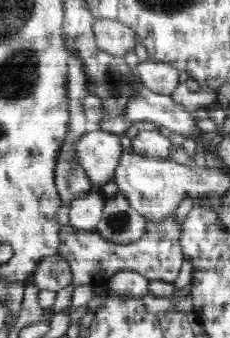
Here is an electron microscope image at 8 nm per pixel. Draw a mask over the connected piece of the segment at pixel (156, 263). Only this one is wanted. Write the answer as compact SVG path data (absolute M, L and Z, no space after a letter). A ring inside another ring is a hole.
M175 211L172 217L166 217L166 221L158 223L158 225L146 223L144 235L138 241L132 241L126 245L112 243L95 230L77 230L70 223L61 225L59 232L58 256L66 258L70 264L72 283L57 292L57 298L52 307L55 314L63 313L66 311L66 307L72 307L70 304L72 292L79 285L91 285L94 288L105 287L109 283L109 279L122 270L137 271L149 280L173 283L178 277L182 262L185 260L180 247L181 243L179 243L181 225L176 224Z

